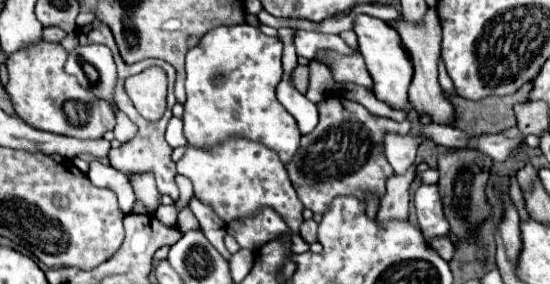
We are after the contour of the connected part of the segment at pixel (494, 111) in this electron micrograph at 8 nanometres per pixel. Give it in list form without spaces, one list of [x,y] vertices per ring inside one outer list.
[[[525,83],[513,95],[485,97],[483,101],[469,101],[459,95],[443,93],[445,99],[453,103],[453,109],[455,109],[453,121],[449,125],[461,129],[467,137],[493,135],[493,133],[501,133],[505,129],[517,127],[517,117],[513,107],[517,103],[529,101],[529,89],[533,89],[533,83]]]

